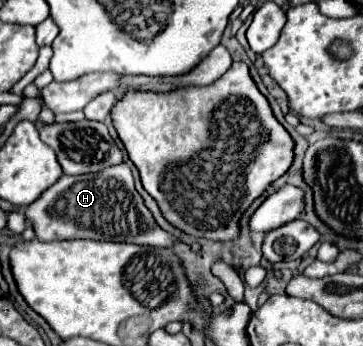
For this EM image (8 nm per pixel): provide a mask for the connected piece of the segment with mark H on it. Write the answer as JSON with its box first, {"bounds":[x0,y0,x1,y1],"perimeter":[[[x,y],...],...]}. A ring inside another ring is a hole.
{"bounds":[25,162,179,246],"perimeter":[[[125,162],[109,166],[95,174],[61,176],[39,200],[25,208],[25,218],[37,234],[37,240],[65,240],[65,238],[91,238],[109,242],[129,242],[141,246],[173,246],[179,242],[175,236],[157,226],[143,198],[133,186],[131,170]]]}

